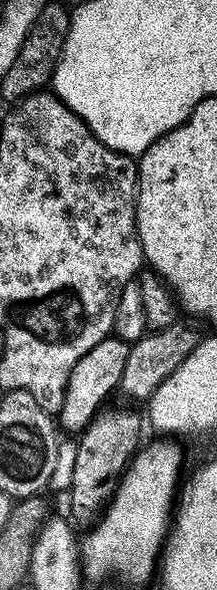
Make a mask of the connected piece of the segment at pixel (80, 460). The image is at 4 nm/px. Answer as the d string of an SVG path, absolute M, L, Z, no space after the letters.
M105 409L98 413L90 421L89 426L80 432L78 438L81 440L77 443L77 452L73 455L73 472L69 475L69 503L72 513L70 513L70 516L74 522L77 520L88 524L96 520L100 516L101 511L108 507L121 476L125 474L125 468L129 466L130 461L133 460L134 455L137 454L143 443L143 438L141 439L142 416L140 419L133 411L109 410Z

